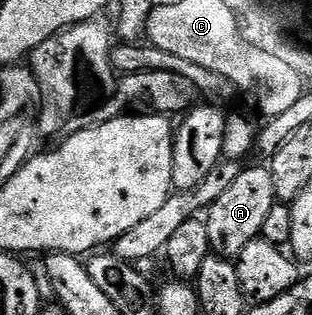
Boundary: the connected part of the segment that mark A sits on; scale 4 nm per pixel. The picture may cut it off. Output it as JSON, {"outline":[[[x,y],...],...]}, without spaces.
{"outline":[[[245,167],[230,189],[218,198],[206,212],[205,224],[210,236],[210,244],[215,253],[234,258],[251,242],[262,234],[262,225],[270,210],[277,203],[274,194],[274,178],[269,167]]]}

